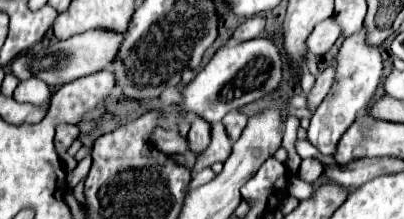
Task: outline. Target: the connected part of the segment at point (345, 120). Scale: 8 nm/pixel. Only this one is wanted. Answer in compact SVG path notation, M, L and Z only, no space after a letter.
M363 30L351 38L343 40L343 46L337 56L337 76L331 92L327 98L319 104L319 108L313 112L311 124L309 124L309 142L319 148L325 156L335 156L337 144L345 130L353 124L353 120L369 106L377 86L383 78L383 58L379 54L379 48L365 46L365 34Z

